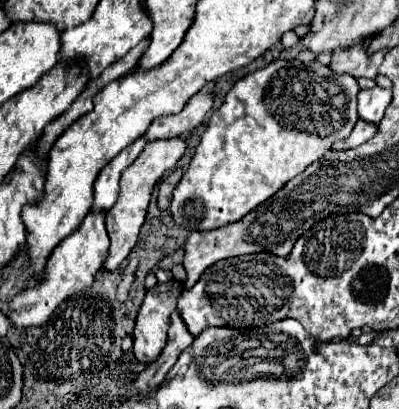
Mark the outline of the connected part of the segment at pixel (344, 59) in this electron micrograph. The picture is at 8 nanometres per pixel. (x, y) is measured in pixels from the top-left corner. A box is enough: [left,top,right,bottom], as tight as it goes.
[330,43,382,79]

